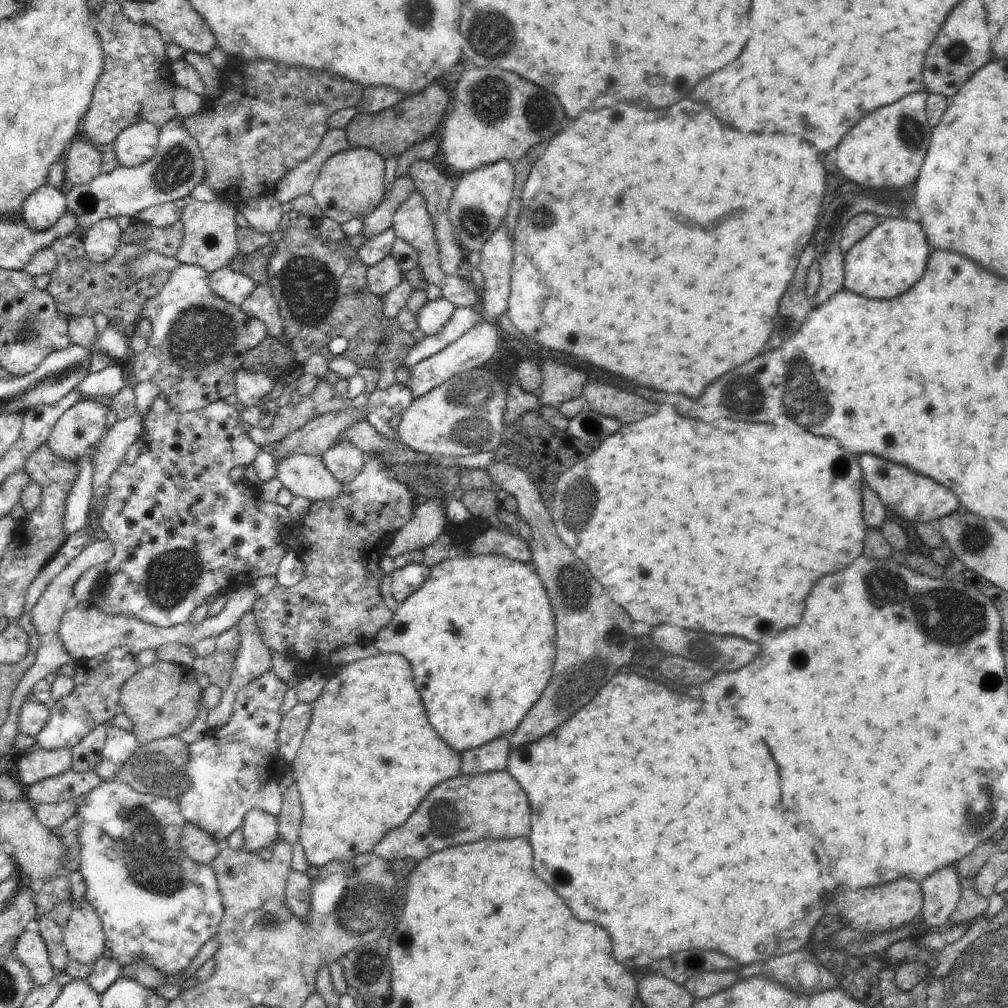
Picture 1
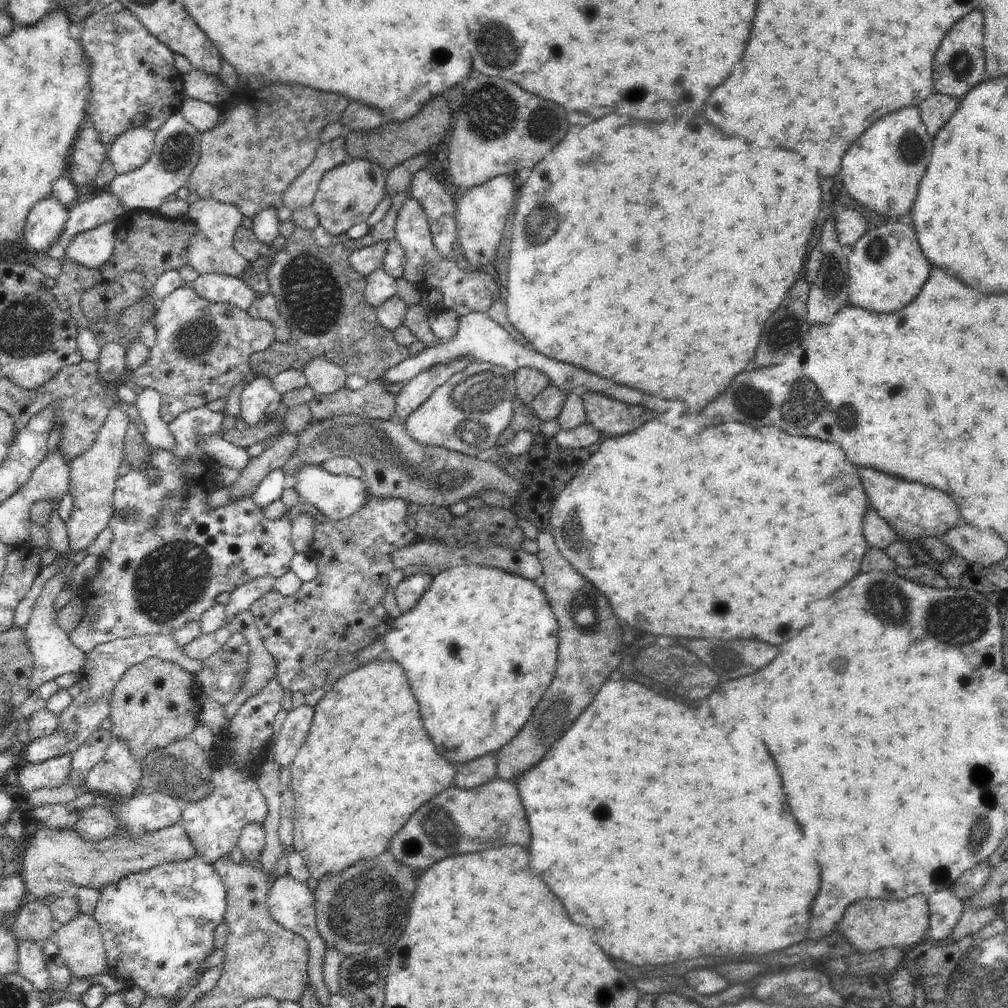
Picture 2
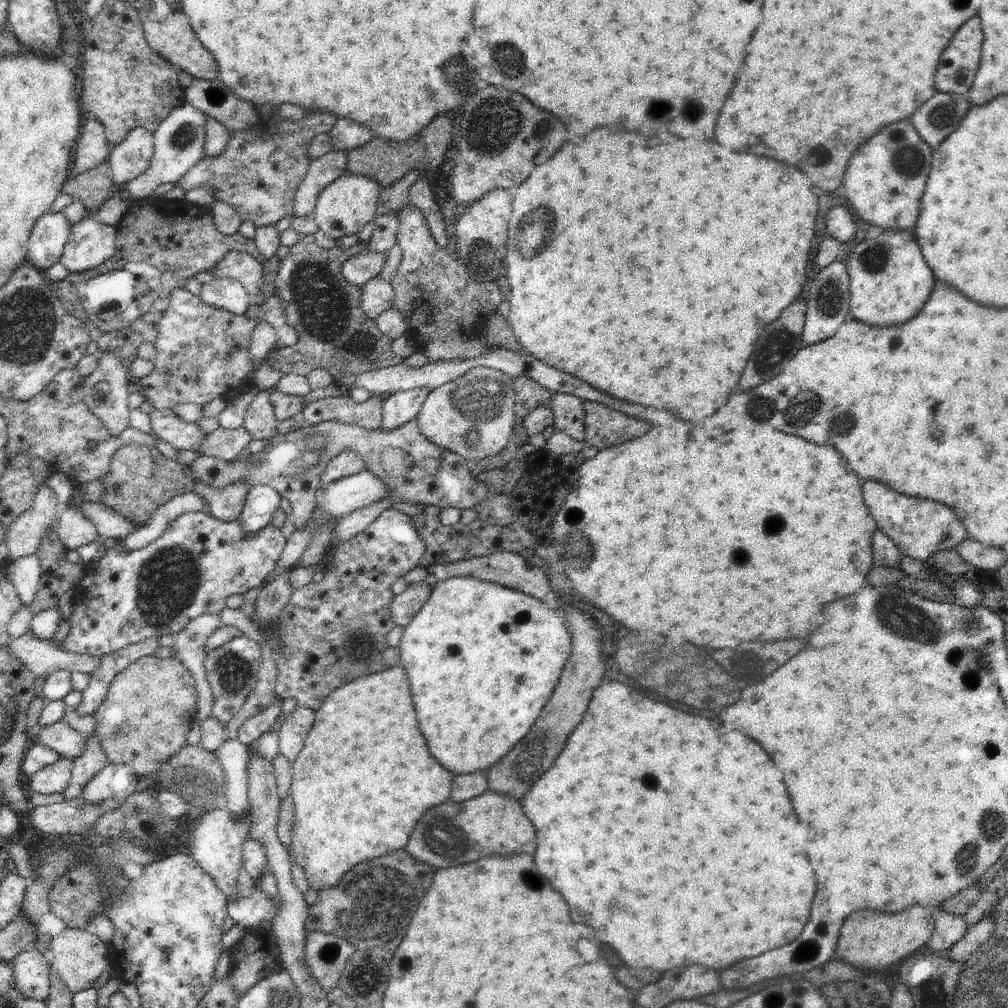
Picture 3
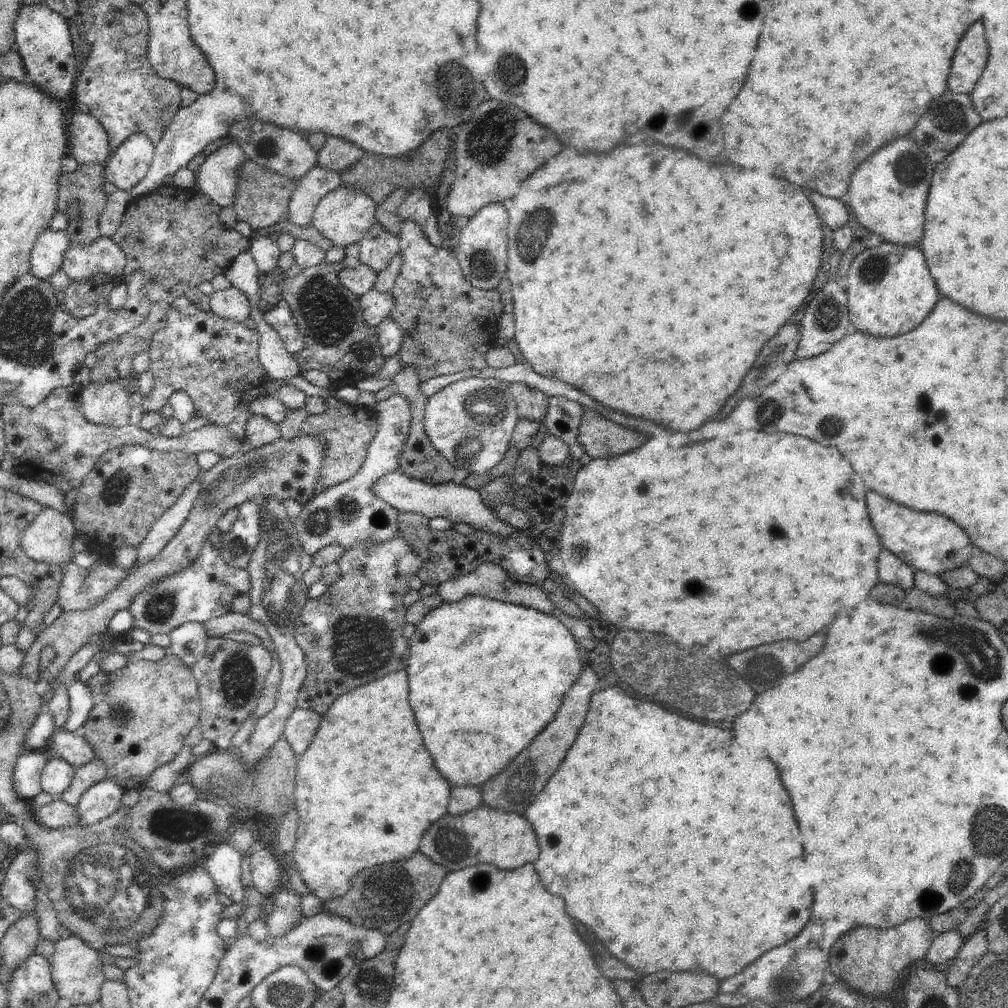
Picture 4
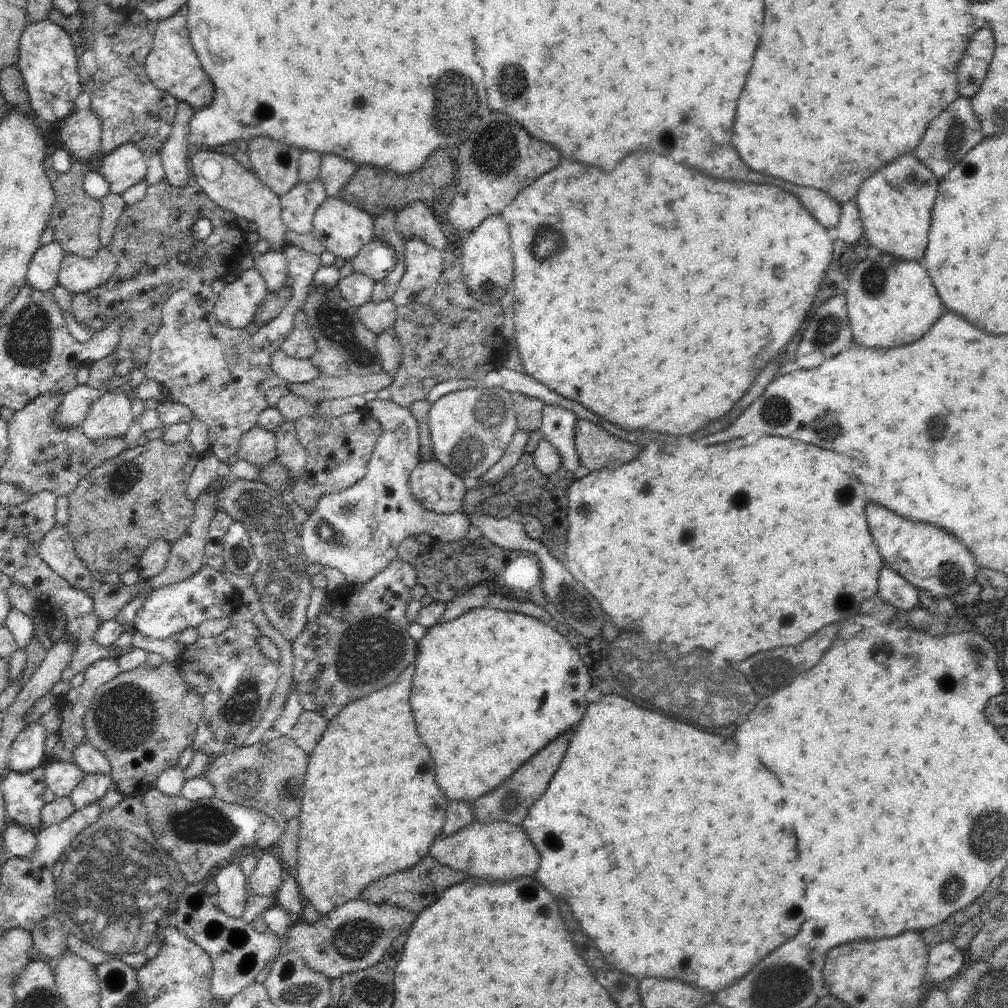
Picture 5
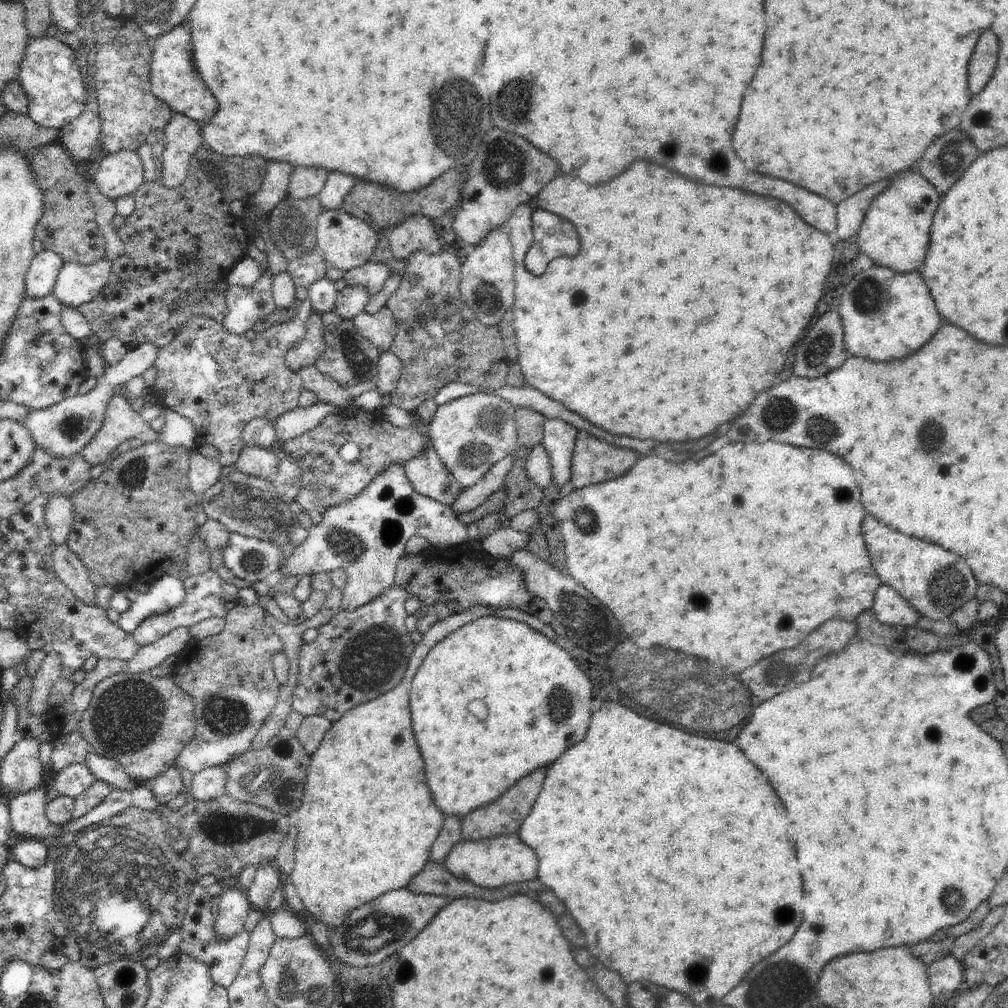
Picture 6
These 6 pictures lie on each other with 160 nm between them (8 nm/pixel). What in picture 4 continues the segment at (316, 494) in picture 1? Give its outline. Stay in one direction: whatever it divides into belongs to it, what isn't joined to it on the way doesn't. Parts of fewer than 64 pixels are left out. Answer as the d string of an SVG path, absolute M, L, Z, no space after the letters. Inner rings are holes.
M395 471L382 476L374 484L374 494L378 498L382 498L384 502L404 513L424 514L428 518L448 518L452 525L466 523L470 524L476 530L486 530L492 534L500 534L504 538L512 536L516 532L514 526L510 526L508 522L500 520L496 514L488 506L484 506L481 500L480 492L466 486L455 484L453 481L448 484L430 484L430 482L422 482L410 476L404 476L402 473Z

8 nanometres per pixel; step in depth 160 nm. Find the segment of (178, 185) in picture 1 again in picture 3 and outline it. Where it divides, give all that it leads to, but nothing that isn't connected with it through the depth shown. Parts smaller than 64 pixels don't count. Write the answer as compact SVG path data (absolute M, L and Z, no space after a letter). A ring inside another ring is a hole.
M189 103L176 108L169 116L160 124L160 127L153 133L154 138L154 153L148 170L134 178L126 184L126 190L130 194L131 199L135 201L153 197L154 191L162 184L178 183L202 156L205 154L205 137L206 137L206 114L192 107Z

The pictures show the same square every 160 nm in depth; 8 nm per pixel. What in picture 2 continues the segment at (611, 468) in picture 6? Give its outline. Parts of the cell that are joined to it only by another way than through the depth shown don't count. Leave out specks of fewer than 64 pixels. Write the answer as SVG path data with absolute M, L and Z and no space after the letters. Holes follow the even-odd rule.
M588 391L582 397L586 422L600 431L602 438L634 432L656 416L642 406L629 405L600 393Z

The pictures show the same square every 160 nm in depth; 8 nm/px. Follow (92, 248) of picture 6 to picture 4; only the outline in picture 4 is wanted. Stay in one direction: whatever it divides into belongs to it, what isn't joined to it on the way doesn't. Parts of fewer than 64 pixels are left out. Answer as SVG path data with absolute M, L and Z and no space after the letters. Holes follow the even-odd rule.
M86 163L78 165L72 173L62 173L58 180L59 196L57 199L57 210L66 213L69 206L77 201L79 204L79 215L76 220L69 220L65 229L70 238L70 246L90 246L94 240L97 240L99 234L100 215L104 210L108 195L102 192L102 183L106 181L104 176L104 167L100 164Z

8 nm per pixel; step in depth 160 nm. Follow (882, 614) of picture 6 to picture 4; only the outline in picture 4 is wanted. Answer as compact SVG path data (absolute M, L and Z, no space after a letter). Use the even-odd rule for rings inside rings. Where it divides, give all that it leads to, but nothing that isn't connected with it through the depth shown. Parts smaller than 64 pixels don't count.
M884 549L879 554L878 562L878 580L880 583L890 585L896 590L909 591L915 586L914 568L909 567L892 554L888 549Z

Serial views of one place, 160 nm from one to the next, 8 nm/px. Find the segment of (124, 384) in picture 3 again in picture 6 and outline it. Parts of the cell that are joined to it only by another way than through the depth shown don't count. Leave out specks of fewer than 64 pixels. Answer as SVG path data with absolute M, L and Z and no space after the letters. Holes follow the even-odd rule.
M113 394L111 396L102 428L97 432L95 438L84 447L82 452L83 459L86 460L91 467L106 462L119 444L122 444L122 442L126 442L126 440L130 440L131 438L140 439L143 443L160 441L160 432L152 429L148 422L142 418L142 415L130 407L130 402L131 401L128 401L121 395Z

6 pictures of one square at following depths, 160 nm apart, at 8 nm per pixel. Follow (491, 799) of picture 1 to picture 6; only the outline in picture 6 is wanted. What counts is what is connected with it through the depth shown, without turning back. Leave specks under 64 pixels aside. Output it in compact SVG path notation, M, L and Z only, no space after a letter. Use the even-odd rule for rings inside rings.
M518 833L479 841L458 841L445 860L445 867L458 878L468 879L479 887L497 889L514 883L527 883L537 878L538 855L524 844Z

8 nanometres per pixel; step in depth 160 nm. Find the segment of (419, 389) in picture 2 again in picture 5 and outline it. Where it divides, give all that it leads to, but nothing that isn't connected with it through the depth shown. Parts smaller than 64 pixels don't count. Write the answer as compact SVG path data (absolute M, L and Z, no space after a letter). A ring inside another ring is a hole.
M379 399L372 400L371 402L367 402L368 408L370 409L370 414L372 414L372 418L376 418L380 422L380 426L382 426L382 436L376 442L374 451L372 452L372 458L370 458L370 462L368 462L366 468L366 476L364 478L360 478L359 482L356 484L352 484L350 488L346 488L342 490L342 492L336 492L328 494L327 496L322 496L320 498L320 502L318 502L318 506L316 506L316 510L310 514L309 518L302 524L302 534L298 537L299 544L302 548L302 556L303 560L307 565L310 564L320 564L324 569L326 568L338 568L346 576L347 582L346 586L350 588L350 592L352 592L352 588L360 588L362 584L366 584L368 580L372 580L376 574L380 574L390 562L392 562L392 558L397 557L398 548L400 544L404 542L404 540L408 539L408 536L416 536L418 537L422 533L428 533L432 539L436 538L436 540L440 540L442 543L448 542L452 543L455 541L460 541L465 539L466 533L470 530L470 519L464 512L456 512L456 514L450 514L448 516L444 516L444 514L436 514L436 512L430 512L426 510L424 506L416 498L414 498L414 494L412 494L412 490L410 488L411 484L408 484L411 478L411 473L414 468L419 464L419 427L416 418L412 415L412 412L408 408L402 408L398 404L395 404L391 401L382 401Z

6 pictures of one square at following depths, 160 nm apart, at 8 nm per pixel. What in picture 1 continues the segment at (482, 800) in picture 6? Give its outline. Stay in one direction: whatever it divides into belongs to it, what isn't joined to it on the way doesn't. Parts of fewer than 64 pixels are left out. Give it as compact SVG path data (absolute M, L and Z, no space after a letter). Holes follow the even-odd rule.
M464 555L447 559L433 566L428 580L425 580L425 583L415 593L400 604L392 620L377 632L372 643L380 653L398 653L406 657L413 670L413 683L424 703L425 713L430 724L438 736L460 755L464 751L481 747L508 733L512 734L520 726L524 717L542 696L542 692L552 676L553 664L557 655L555 640L555 612L546 589L532 565L512 560L504 555L478 555L475 557Z

